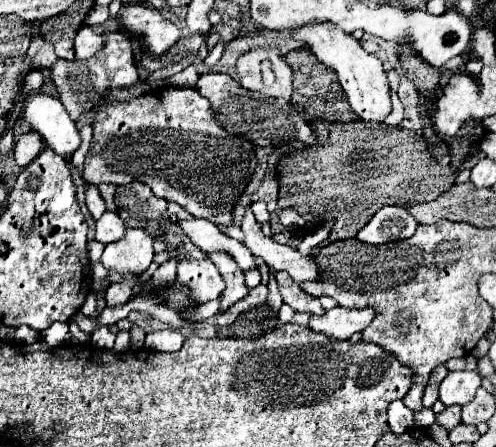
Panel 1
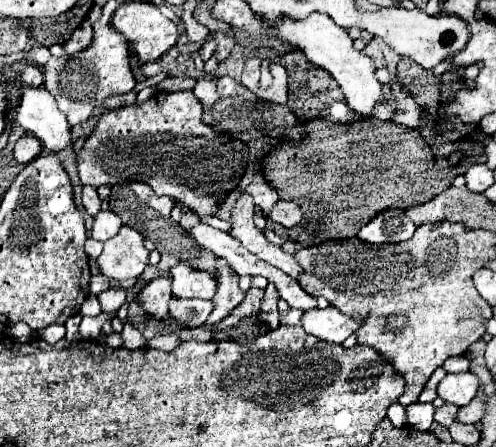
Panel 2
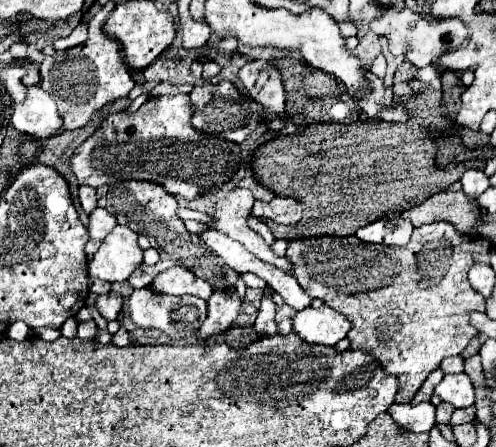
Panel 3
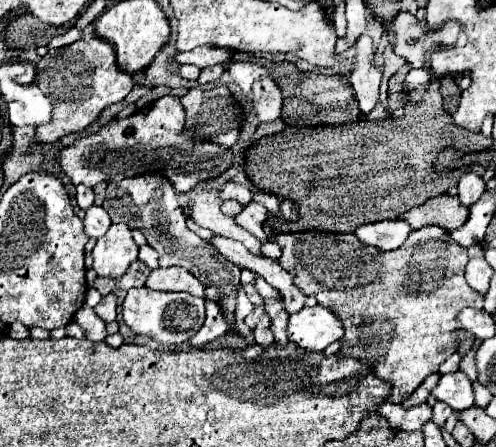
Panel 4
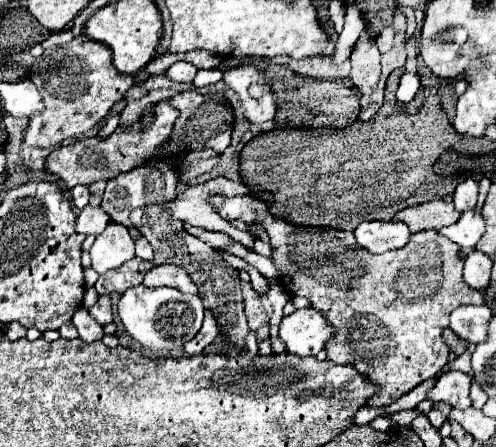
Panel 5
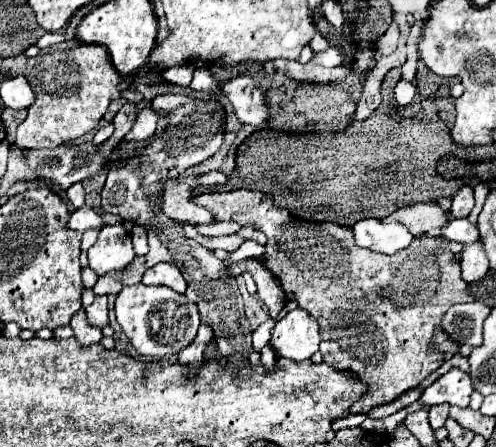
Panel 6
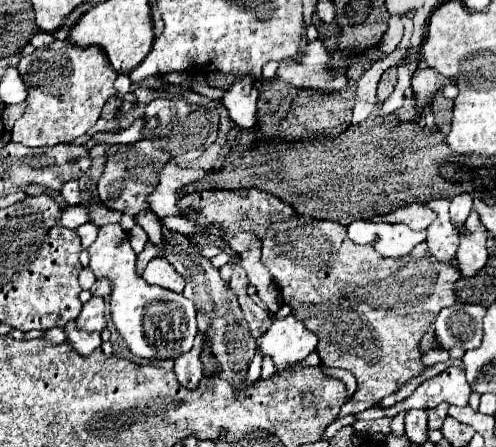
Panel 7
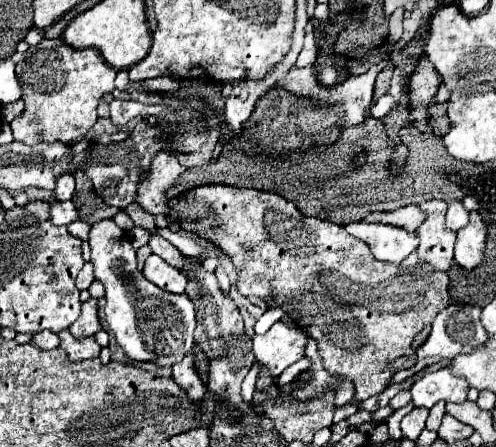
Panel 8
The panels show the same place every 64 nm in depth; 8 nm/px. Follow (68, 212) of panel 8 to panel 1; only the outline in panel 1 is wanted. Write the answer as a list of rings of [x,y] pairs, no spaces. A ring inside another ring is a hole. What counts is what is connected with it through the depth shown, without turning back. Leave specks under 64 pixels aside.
[[[104,212],[100,220],[96,220],[96,240],[102,244],[110,244],[120,240],[120,236],[124,236],[124,222],[116,212]]]

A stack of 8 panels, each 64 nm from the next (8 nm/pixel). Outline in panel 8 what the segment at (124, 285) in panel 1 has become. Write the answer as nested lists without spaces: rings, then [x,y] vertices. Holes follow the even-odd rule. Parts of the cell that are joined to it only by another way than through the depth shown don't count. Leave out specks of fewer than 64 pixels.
[[[90,298],[82,304],[82,314],[80,318],[70,326],[70,334],[74,338],[86,338],[86,336],[94,336],[100,330],[100,322],[98,322],[98,314],[96,314],[96,300]]]

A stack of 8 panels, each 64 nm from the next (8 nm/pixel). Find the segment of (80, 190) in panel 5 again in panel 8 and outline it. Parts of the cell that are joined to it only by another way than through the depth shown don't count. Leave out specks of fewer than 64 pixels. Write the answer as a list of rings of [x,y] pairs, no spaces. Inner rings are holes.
[[[60,174],[56,178],[56,188],[54,188],[54,196],[56,200],[70,200],[72,194],[74,194],[74,178],[70,174]]]

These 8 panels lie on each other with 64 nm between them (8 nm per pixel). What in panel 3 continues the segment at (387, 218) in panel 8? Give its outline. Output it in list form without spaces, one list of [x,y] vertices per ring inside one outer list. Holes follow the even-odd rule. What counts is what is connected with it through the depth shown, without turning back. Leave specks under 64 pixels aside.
[[[462,190],[458,192],[440,192],[430,196],[424,204],[414,206],[404,212],[404,218],[412,222],[412,226],[432,224],[432,222],[448,222],[460,234],[468,234],[476,224],[480,210],[476,200],[468,200]]]

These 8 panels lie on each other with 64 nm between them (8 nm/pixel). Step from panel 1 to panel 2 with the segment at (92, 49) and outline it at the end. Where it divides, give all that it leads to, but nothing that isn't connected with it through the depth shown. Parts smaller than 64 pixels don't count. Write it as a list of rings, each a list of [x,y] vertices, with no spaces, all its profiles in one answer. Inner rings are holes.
[[[82,22],[82,24],[74,30],[74,34],[70,36],[70,40],[62,42],[62,48],[64,48],[69,55],[76,56],[80,50],[88,48],[90,38],[92,38],[92,26],[90,26],[88,22]]]

